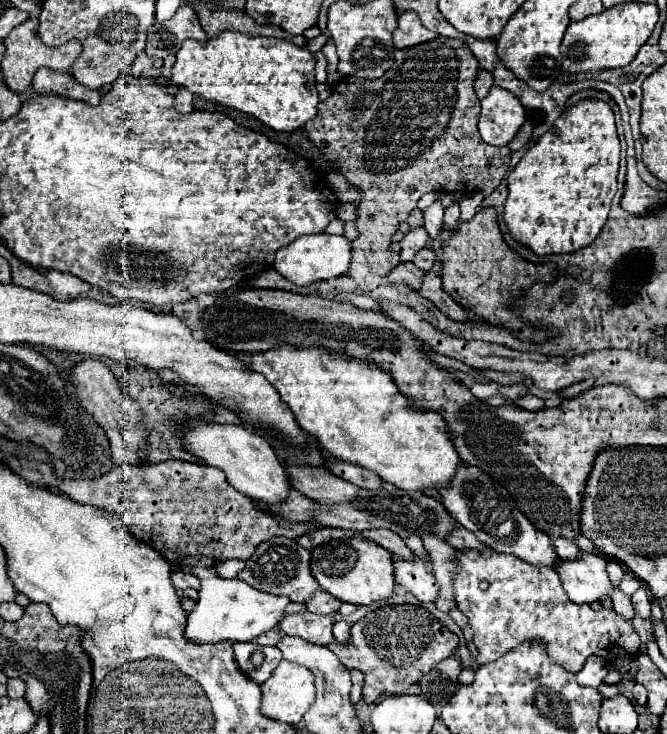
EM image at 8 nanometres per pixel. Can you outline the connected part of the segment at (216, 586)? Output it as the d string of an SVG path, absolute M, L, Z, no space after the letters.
M212 567L188 569L190 573L200 575L202 587L198 595L198 605L188 615L186 635L192 643L218 643L218 641L252 641L254 637L272 631L278 627L284 617L284 609L290 603L284 595L272 595L258 589L252 589L240 579L222 579L214 573Z

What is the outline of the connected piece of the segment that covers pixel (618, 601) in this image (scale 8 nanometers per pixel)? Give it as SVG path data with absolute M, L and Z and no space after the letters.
M616 589L616 597L612 599L612 605L614 605L614 611L616 611L616 613L620 613L628 623L632 623L632 619L634 619L634 609L632 609L630 597L626 597L620 589Z

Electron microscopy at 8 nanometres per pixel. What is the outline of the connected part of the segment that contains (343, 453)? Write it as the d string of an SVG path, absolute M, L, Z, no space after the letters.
M282 345L264 353L244 353L242 359L252 363L252 369L258 373L264 373L280 397L284 397L284 403L292 409L296 421L304 425L304 431L312 433L320 441L322 449L326 449L336 459L370 469L384 481L418 493L450 487L452 477L462 467L462 459L454 449L450 429L440 413L418 413L418 409L412 407L408 399L398 391L392 377L374 365L350 357L328 355L328 351L320 347L300 349L290 345Z

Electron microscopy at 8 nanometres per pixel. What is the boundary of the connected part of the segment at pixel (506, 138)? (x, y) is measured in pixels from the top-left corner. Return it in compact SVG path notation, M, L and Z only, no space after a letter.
M492 87L482 99L480 135L490 145L508 145L526 121L524 105L506 89Z

